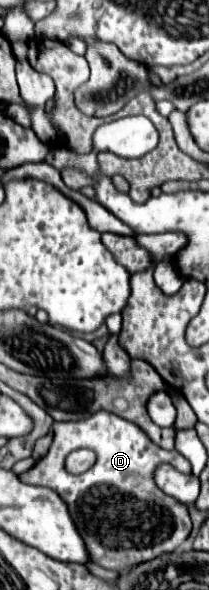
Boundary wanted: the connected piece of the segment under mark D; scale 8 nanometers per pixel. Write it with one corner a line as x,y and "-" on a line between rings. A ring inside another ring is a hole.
99,410
77,422
55,422
53,432
55,440
47,456
19,478
27,484
51,488
65,500
95,564
115,572
129,572
143,562
173,552
187,540
191,532
187,506
167,496
155,484
159,464
171,464
183,474
191,472
191,464
177,450
155,446
139,426
107,410
-
79,448
93,450
97,464
89,472
69,474
65,470
65,458
71,450

